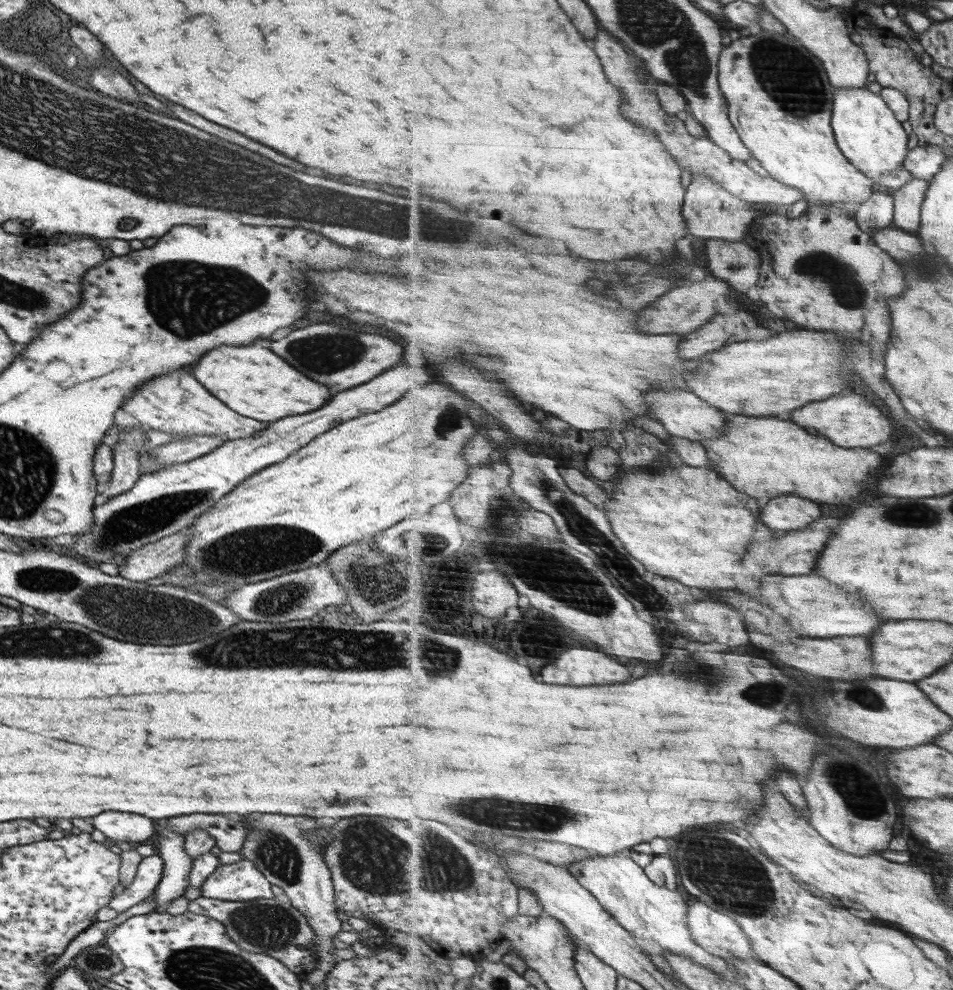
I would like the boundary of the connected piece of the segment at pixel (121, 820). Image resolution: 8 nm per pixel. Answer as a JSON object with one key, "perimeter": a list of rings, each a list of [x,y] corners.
{"perimeter":[[[103,812],[91,818],[92,828],[111,840],[121,840],[131,845],[140,844],[153,836],[152,819],[127,812]]]}

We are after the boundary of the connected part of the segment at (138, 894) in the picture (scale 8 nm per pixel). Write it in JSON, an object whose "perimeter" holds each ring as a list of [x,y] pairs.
{"perimeter":[[[155,854],[143,857],[136,866],[130,885],[124,888],[123,892],[119,892],[117,896],[113,895],[107,907],[121,914],[131,906],[152,897],[161,875],[162,858]]]}

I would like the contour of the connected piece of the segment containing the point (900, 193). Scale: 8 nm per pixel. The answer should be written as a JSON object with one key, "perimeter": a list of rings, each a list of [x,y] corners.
{"perimeter":[[[914,178],[903,188],[893,191],[895,214],[893,226],[917,233],[921,226],[921,207],[929,190],[930,180]]]}

